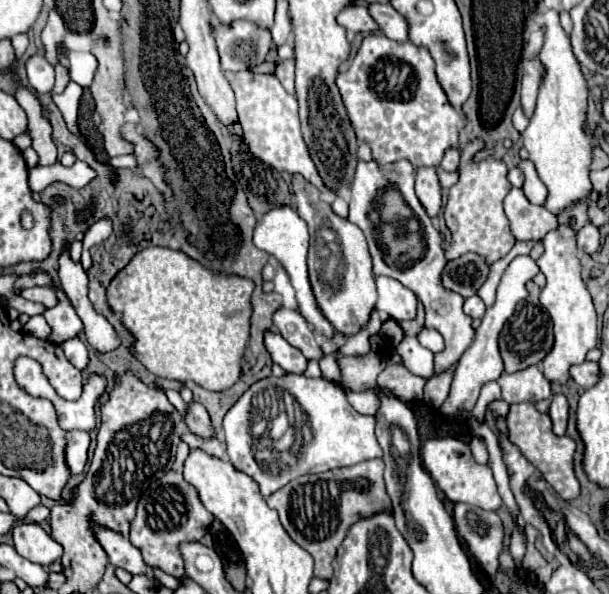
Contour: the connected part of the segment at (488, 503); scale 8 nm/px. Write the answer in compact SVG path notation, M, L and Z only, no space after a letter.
M454 436L430 438L422 444L422 464L432 476L432 480L442 488L442 492L452 502L466 502L480 506L484 510L498 510L502 506L502 498L496 490L496 482L492 478L492 470L488 464L476 464L470 452L470 446Z

